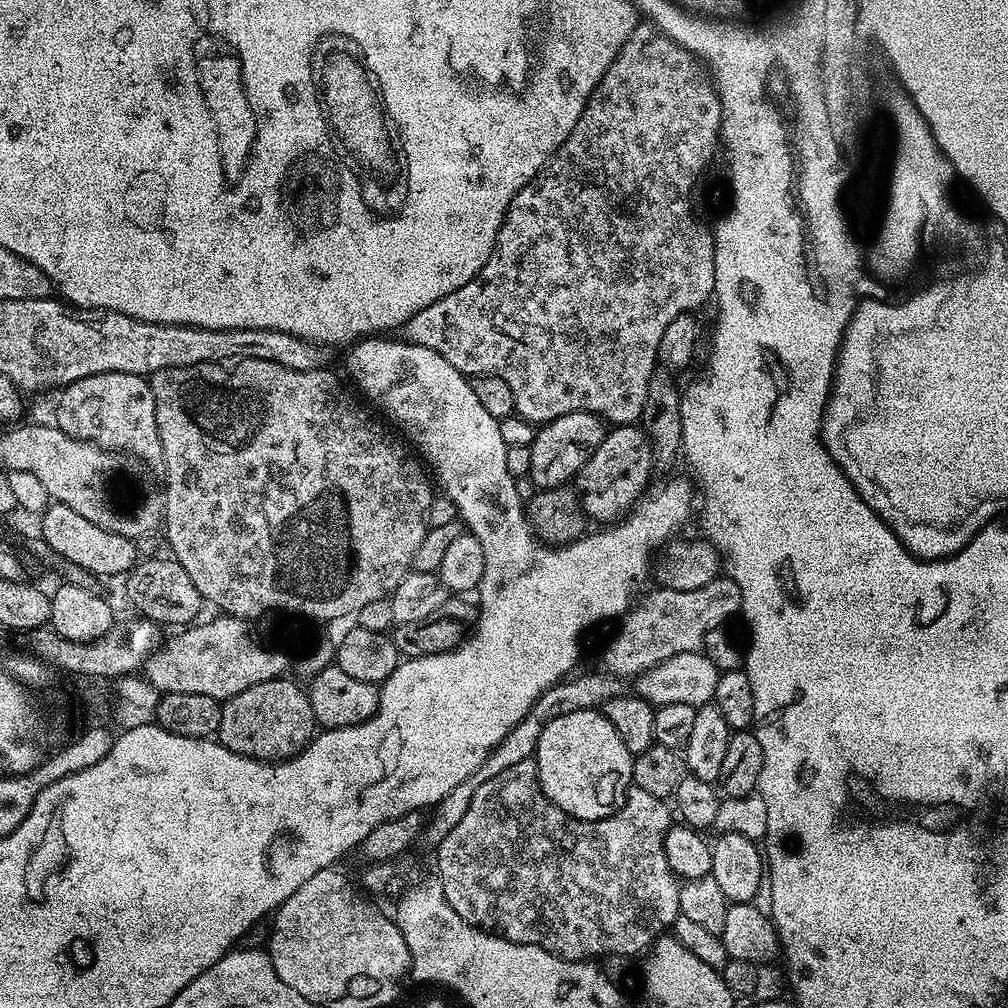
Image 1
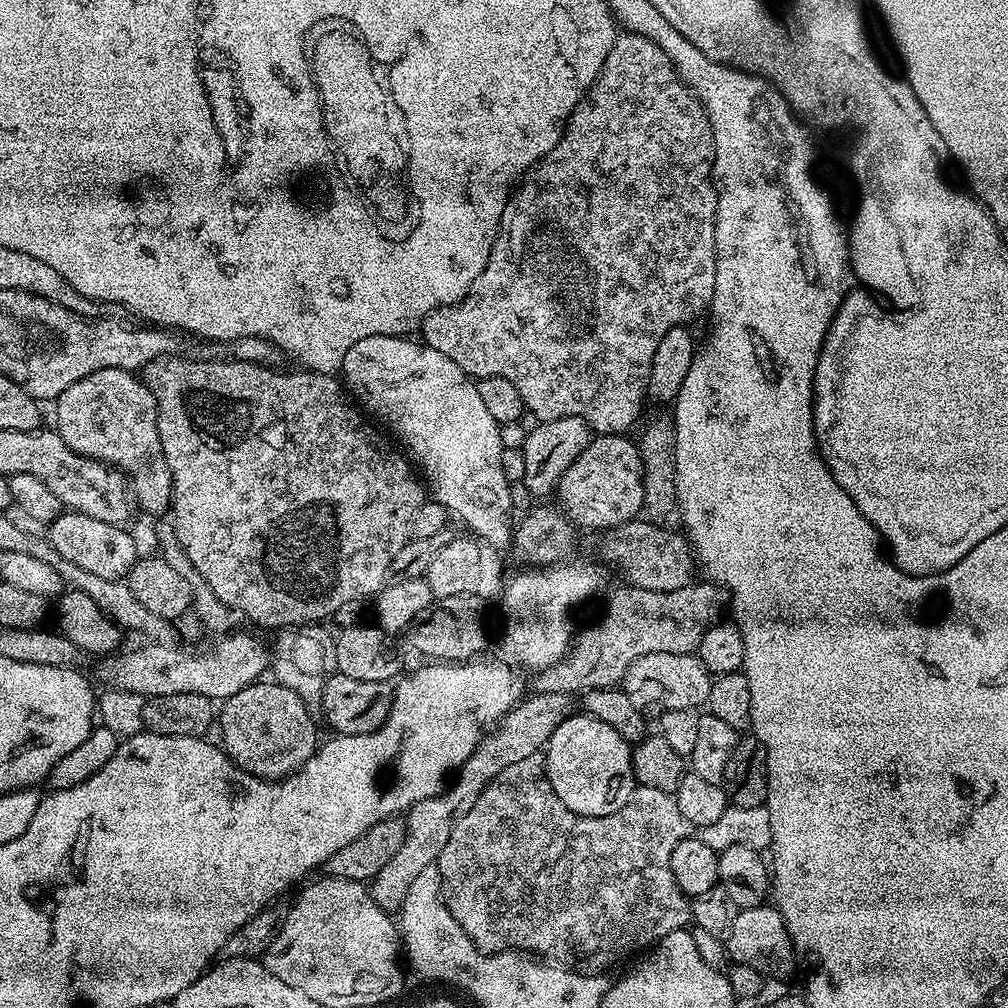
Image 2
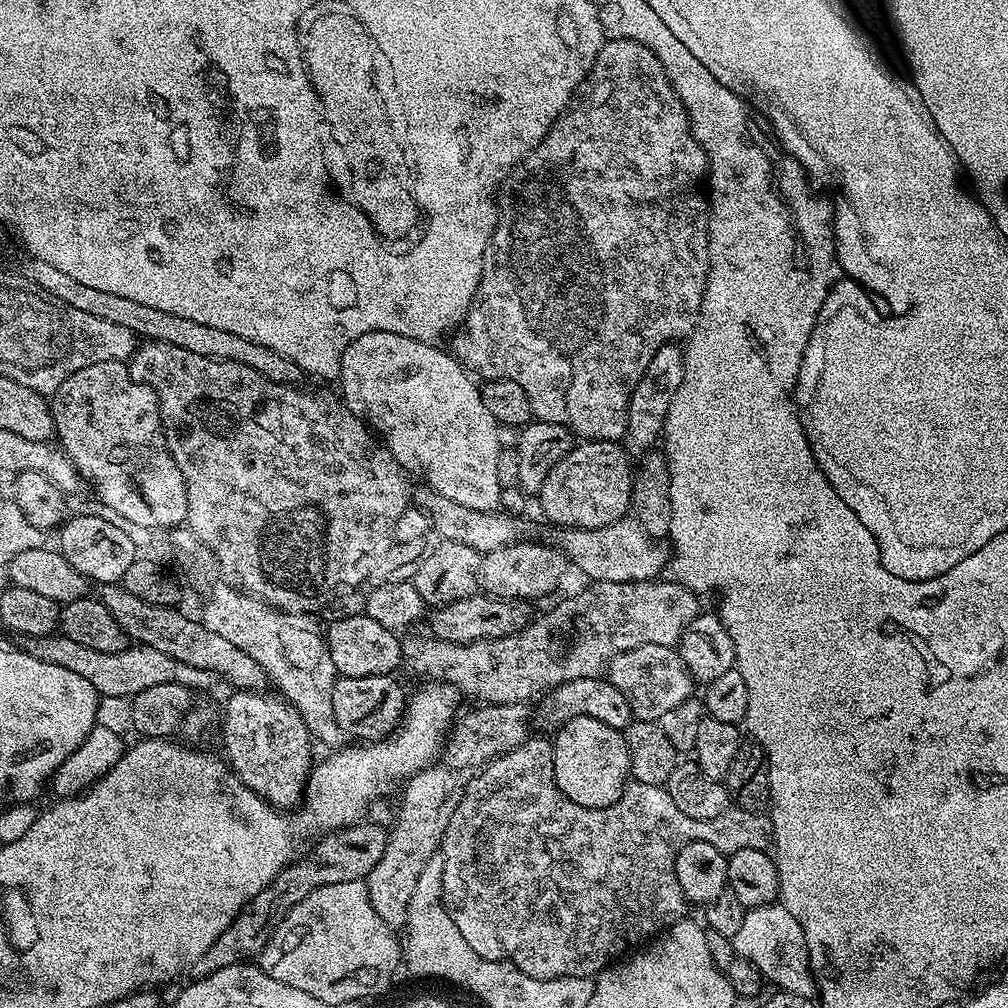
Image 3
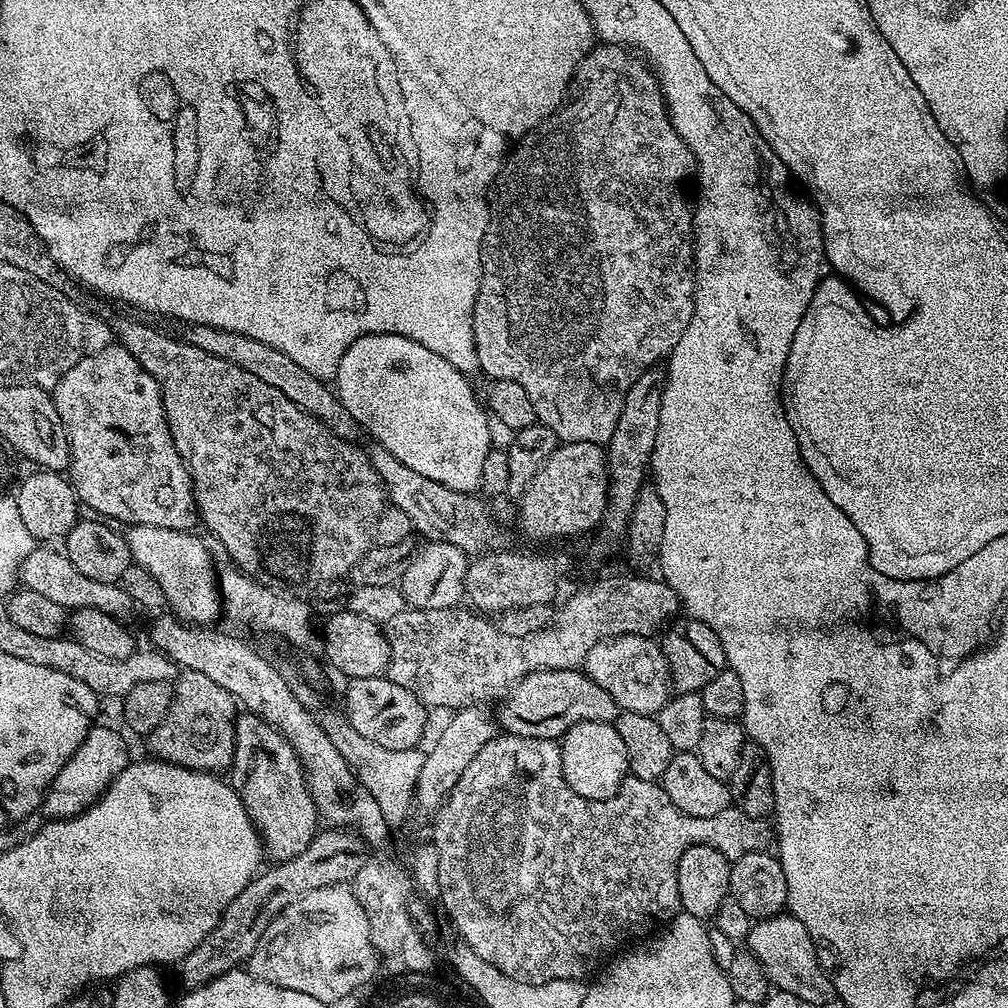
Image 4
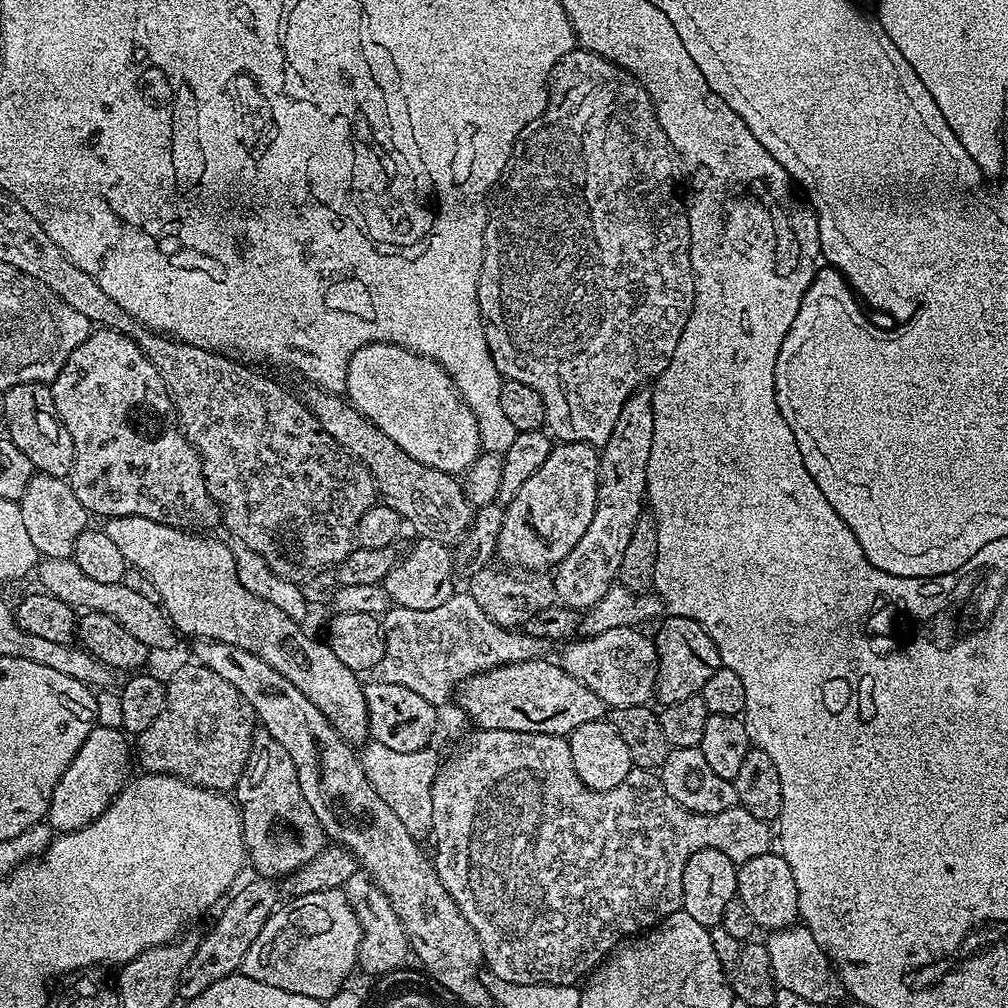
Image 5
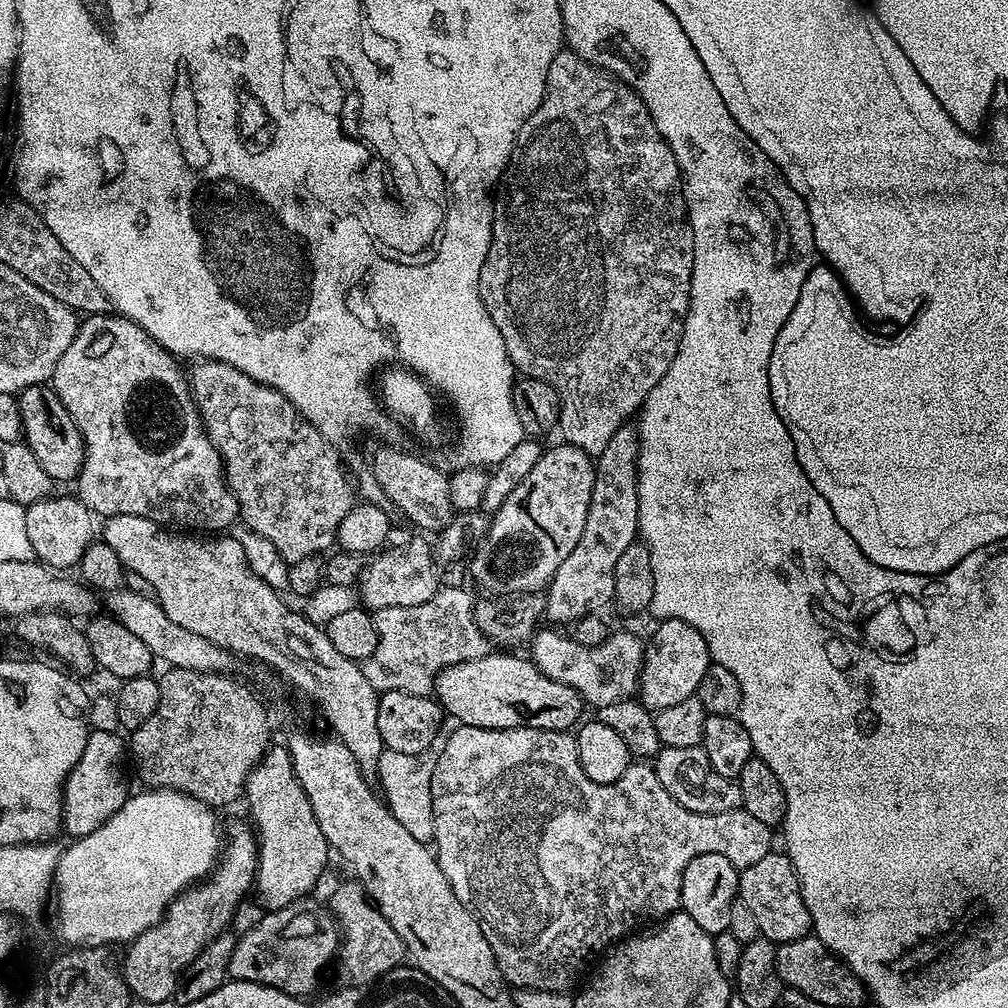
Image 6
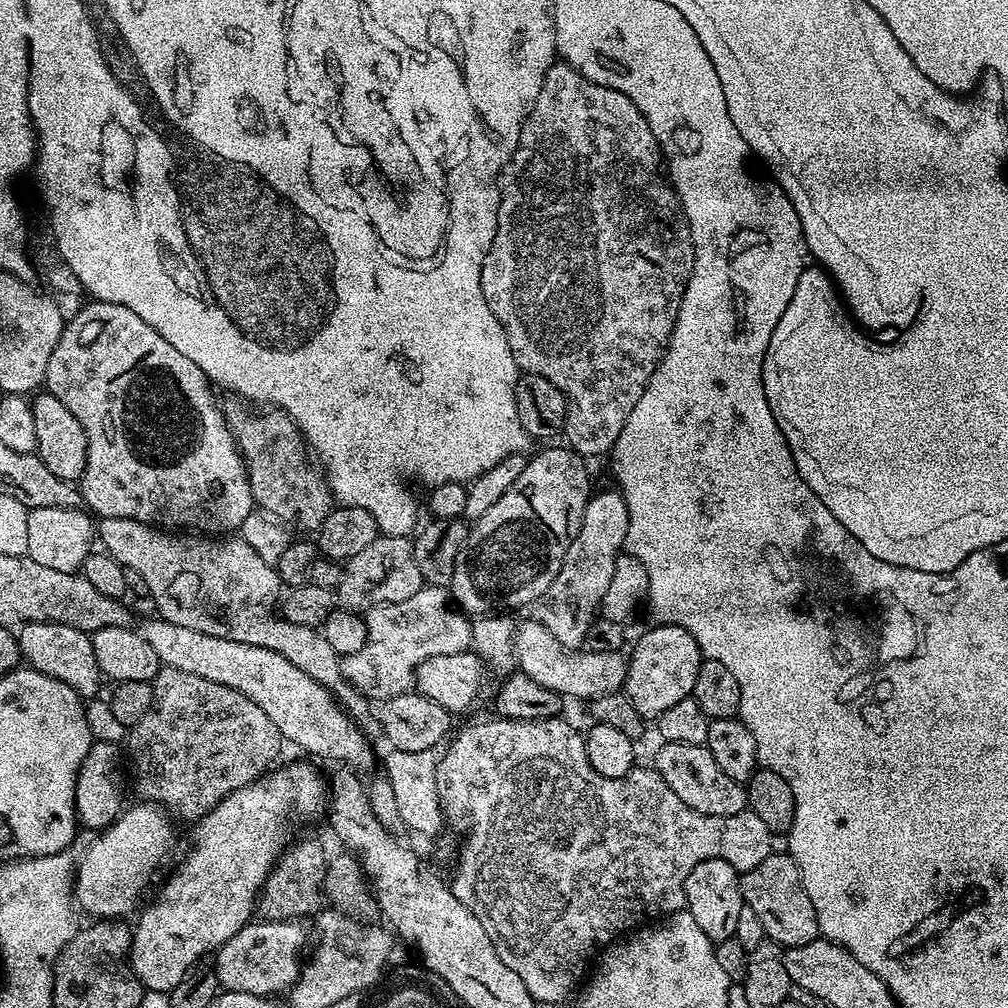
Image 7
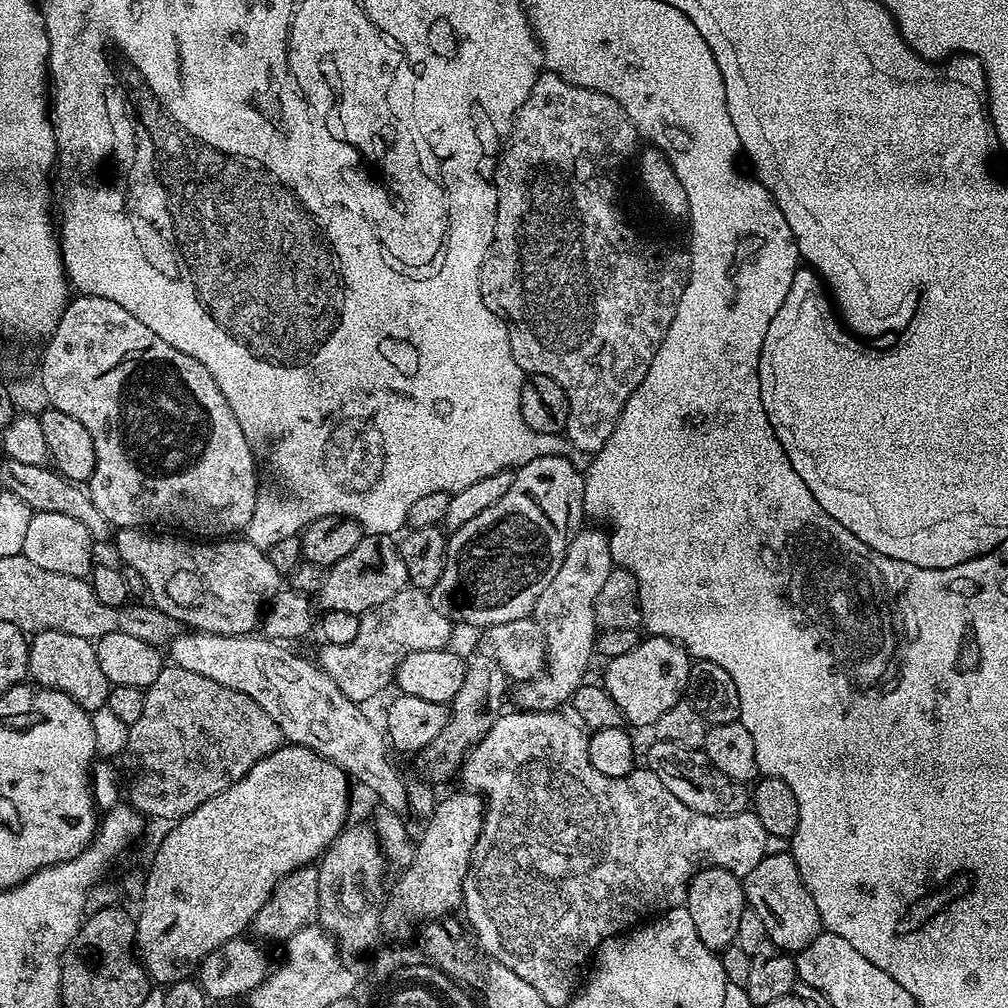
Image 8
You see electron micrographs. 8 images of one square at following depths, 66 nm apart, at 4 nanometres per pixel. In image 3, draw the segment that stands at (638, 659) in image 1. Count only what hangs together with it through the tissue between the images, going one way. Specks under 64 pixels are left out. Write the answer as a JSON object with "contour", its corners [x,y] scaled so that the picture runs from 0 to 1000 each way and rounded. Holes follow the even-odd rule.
{"contour":[[[663,573],[638,575],[637,577],[584,578],[572,591],[557,597],[541,611],[533,610],[523,626],[516,630],[491,635],[469,635],[467,639],[451,639],[434,635],[428,629],[409,631],[399,639],[399,659],[413,671],[426,671],[429,677],[443,679],[449,684],[469,690],[472,696],[486,698],[514,698],[524,696],[527,690],[535,691],[556,679],[569,677],[569,673],[595,673],[600,670],[603,659],[613,649],[629,645],[633,641],[648,639],[662,643],[674,640],[677,629],[690,617],[696,603],[691,588],[674,577]]]}

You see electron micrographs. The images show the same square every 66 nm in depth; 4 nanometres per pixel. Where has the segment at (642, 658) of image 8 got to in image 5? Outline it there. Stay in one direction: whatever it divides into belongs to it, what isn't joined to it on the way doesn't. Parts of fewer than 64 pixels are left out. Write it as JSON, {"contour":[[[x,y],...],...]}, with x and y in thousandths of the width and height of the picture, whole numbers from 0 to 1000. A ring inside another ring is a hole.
{"contour":[[[663,609],[658,612],[658,615],[659,620],[649,627],[651,652],[653,653],[650,693],[655,694],[656,699],[661,699],[677,696],[677,692],[692,690],[696,681],[700,681],[701,675],[716,660],[704,629],[700,629],[698,620],[690,616],[690,612]]]}

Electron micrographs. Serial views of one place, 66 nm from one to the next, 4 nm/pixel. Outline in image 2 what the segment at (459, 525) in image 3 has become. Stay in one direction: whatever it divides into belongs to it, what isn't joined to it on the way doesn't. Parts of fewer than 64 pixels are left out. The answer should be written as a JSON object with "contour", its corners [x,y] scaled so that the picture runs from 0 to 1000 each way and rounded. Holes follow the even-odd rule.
{"contour":[[[632,514],[630,516],[623,516],[619,520],[615,520],[612,524],[605,524],[594,529],[595,532],[591,536],[591,552],[590,555],[594,557],[596,561],[600,564],[608,563],[609,566],[612,567],[613,570],[616,571],[618,578],[620,580],[629,582],[629,583],[636,583],[637,585],[657,585],[658,587],[664,587],[665,585],[677,585],[681,582],[682,579],[688,578],[688,571],[687,571],[687,566],[689,568],[692,563],[692,557],[687,547],[687,542],[683,538],[683,533],[679,531],[678,527],[671,526],[671,528],[666,528],[665,525],[659,524],[663,522],[656,522],[654,519],[651,518],[644,518],[642,515],[639,514]]]}

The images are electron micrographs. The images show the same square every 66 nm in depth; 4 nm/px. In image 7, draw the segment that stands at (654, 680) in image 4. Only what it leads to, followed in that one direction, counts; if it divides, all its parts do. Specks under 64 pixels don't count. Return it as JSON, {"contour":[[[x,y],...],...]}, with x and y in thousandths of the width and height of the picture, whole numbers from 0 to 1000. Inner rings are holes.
{"contour":[[[525,613],[521,619],[517,618],[512,624],[512,641],[510,644],[511,662],[519,670],[524,671],[534,681],[542,681],[542,685],[555,688],[557,691],[568,690],[571,694],[586,696],[589,692],[597,692],[597,688],[605,688],[618,684],[621,665],[623,664],[623,651],[618,646],[607,648],[587,648],[582,645],[568,645],[560,643],[542,621],[538,621],[536,616]]]}

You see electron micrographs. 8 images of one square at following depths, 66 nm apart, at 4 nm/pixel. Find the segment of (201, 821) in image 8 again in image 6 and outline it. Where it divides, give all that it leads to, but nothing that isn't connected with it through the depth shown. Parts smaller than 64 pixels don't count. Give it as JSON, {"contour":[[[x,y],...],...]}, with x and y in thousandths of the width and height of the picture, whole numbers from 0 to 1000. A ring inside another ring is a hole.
{"contour":[[[245,816],[238,817],[230,826],[225,826],[224,836],[220,841],[220,848],[216,856],[210,862],[208,868],[191,877],[186,885],[179,886],[167,902],[163,904],[163,909],[157,917],[149,919],[139,929],[136,929],[130,937],[126,938],[125,943],[121,948],[121,959],[123,961],[123,973],[128,985],[139,992],[144,992],[147,996],[163,996],[166,992],[170,993],[175,987],[175,979],[179,976],[179,970],[183,963],[196,950],[196,946],[212,931],[223,928],[226,916],[230,913],[230,908],[234,905],[234,900],[242,893],[242,888],[247,888],[248,882],[252,877],[254,868],[254,846],[256,838],[254,836],[253,824]]]}

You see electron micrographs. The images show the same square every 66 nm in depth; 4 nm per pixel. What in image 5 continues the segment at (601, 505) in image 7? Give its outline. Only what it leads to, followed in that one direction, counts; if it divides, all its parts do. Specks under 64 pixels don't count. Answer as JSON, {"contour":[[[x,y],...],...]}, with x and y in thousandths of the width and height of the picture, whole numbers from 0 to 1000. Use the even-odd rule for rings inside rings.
{"contour":[[[634,385],[617,403],[617,411],[613,411],[613,419],[609,419],[609,428],[605,435],[594,445],[595,461],[591,471],[593,494],[589,498],[589,514],[585,514],[585,522],[581,522],[581,530],[573,534],[573,542],[562,550],[559,558],[552,561],[548,576],[552,582],[552,594],[564,604],[582,605],[592,599],[612,578],[617,562],[617,550],[621,550],[621,542],[629,530],[629,522],[641,504],[641,458],[645,458],[645,438],[649,438],[649,403],[647,402],[647,385]]]}

